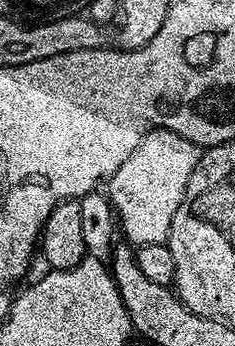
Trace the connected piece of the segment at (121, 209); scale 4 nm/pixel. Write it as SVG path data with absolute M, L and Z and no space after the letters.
M151 129L145 137L132 149L128 161L116 169L116 173L108 180L108 198L113 204L117 222L127 231L129 242L134 245L143 243L166 243L170 237L172 217L176 217L176 209L180 209L180 201L184 201L184 193L188 189L188 177L192 177L192 169L196 169L200 148L192 141L180 137L171 131Z

